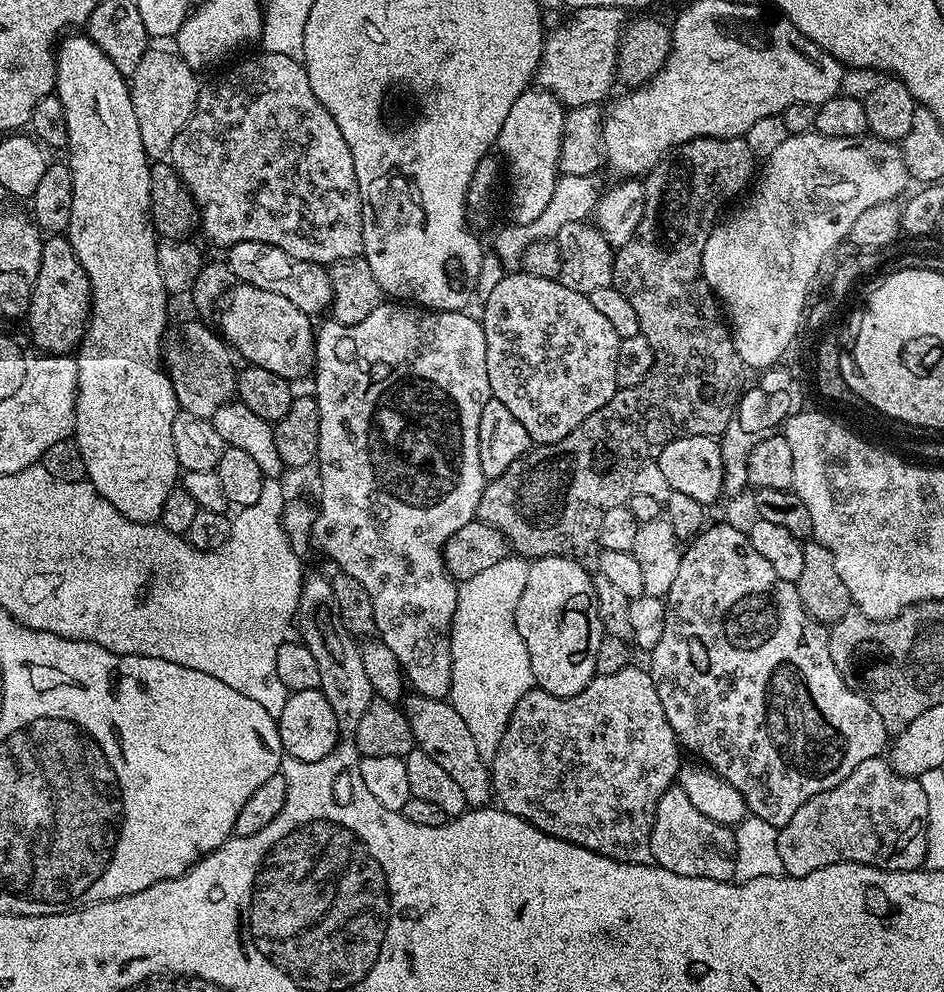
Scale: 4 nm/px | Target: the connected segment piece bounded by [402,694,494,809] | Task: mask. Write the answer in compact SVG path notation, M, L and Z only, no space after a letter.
M408 694L403 697L402 707L412 722L412 733L416 739L415 747L430 754L450 778L454 778L455 784L462 789L466 797L469 809L485 807L493 799L492 773L489 761L478 754L478 746L474 743L474 737L470 734L466 722L462 722L458 710L447 699L435 700L415 694Z

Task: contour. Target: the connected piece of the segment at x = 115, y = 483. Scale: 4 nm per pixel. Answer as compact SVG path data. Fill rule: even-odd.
M68 34L59 41L56 54L54 95L62 102L62 110L66 110L66 130L70 130L66 163L68 173L72 176L72 209L68 215L66 235L78 262L82 262L82 270L86 270L88 281L92 287L92 314L88 317L88 327L83 340L78 345L78 351L75 353L76 365L78 366L78 386L76 387L74 439L82 454L82 462L86 466L86 479L89 484L96 487L98 494L102 494L102 498L106 498L106 502L110 502L110 506L114 506L114 510L118 510L118 514L122 514L139 524L155 524L162 514L162 505L166 503L166 498L170 498L170 494L178 487L178 477L181 475L182 469L174 454L174 418L176 413L181 411L181 406L174 394L174 386L164 367L162 355L164 333L170 327L170 319L168 320L170 295L166 286L163 285L158 266L158 235L153 224L150 200L150 161L142 146L142 133L138 131L138 118L134 115L134 102L132 101L129 81L118 70L118 66L114 66L114 62L110 62L110 58L106 58L106 54L102 54L102 50L87 34Z

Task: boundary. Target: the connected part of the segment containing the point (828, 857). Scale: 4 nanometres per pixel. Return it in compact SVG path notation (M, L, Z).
M883 755L874 758L866 758L862 766L857 766L847 778L842 778L838 786L826 790L822 794L814 794L802 806L798 806L794 818L790 818L788 824L783 824L778 830L778 858L782 858L782 866L785 873L789 876L805 876L814 870L822 870L822 866L831 864L841 864L842 862L854 862L855 864L865 864L874 866L881 870L890 870L891 872L914 872L923 865L926 856L926 834L925 828L928 827L928 807L926 806L926 790L922 790L919 779L914 776L903 776L892 769L891 763Z

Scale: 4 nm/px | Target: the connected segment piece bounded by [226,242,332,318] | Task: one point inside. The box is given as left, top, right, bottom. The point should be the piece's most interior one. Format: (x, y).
(307, 284)

